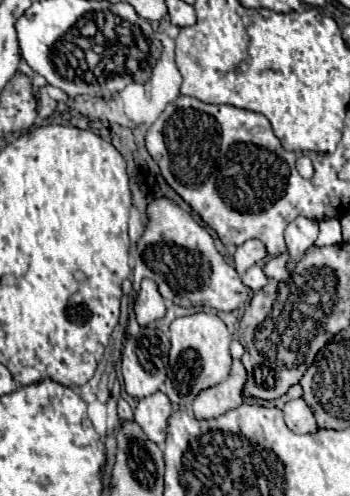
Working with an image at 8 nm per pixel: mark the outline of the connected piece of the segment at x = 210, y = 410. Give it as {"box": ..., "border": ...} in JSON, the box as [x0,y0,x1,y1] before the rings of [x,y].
{"box":[193,359,247,419],"border":[[[239,359],[233,361],[231,375],[227,381],[201,391],[193,403],[193,415],[197,419],[213,419],[223,415],[225,411],[239,407],[243,403],[243,387],[245,387],[247,371]]]}

